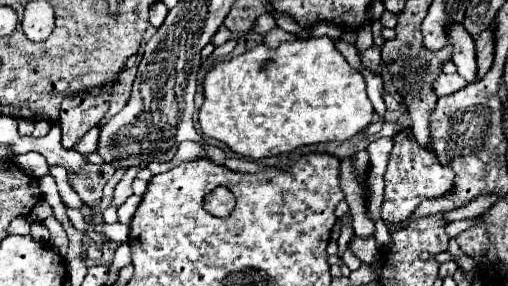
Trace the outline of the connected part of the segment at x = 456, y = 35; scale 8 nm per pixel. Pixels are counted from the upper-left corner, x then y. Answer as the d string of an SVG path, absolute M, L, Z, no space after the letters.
M462 24L448 26L448 44L452 46L452 62L456 64L458 72L466 78L466 82L476 80L476 56L474 56L474 40L464 30Z

